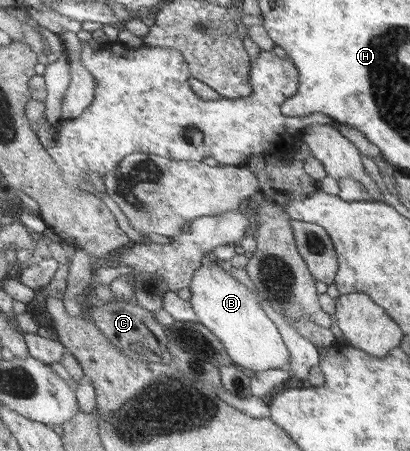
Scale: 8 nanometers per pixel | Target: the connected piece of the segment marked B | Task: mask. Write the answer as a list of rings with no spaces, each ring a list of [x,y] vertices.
[[[207,259],[203,266],[196,270],[190,291],[189,302],[198,315],[196,322],[220,341],[235,366],[253,373],[279,369],[290,364],[291,354],[280,328],[266,316],[254,292],[242,282],[238,282],[220,264],[211,263]]]

